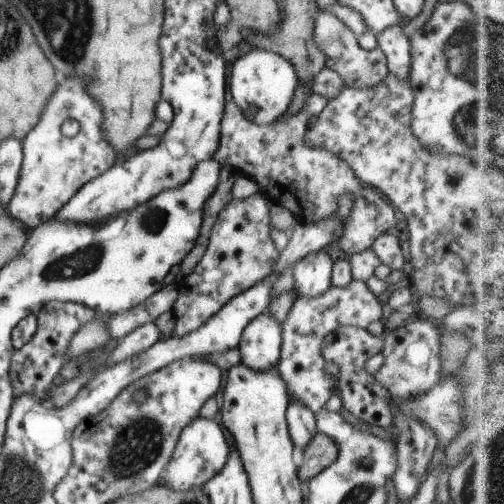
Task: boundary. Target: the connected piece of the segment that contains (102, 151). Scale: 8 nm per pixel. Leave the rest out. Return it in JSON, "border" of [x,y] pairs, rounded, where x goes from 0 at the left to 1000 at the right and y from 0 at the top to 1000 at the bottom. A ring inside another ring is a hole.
{"border":[[[131,155],[127,167],[111,175],[111,183],[99,190],[79,242],[71,246],[42,280],[46,294],[46,319],[40,335],[40,357],[28,379],[24,397],[12,411],[24,433],[32,433],[52,448],[54,458],[69,454],[85,440],[95,440],[111,423],[183,353],[206,345],[226,321],[230,321],[230,302],[214,286],[214,278],[202,266],[202,230],[206,218],[198,202],[171,183],[171,163],[163,155]],[[131,238],[151,238],[159,246],[159,258],[151,268],[137,268],[127,262]]]}

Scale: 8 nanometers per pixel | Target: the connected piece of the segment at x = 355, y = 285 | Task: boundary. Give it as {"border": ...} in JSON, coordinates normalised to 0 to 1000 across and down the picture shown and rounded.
{"border":[[[698,556],[683,571],[657,565],[643,583],[611,591],[583,581],[573,637],[562,643],[556,718],[550,732],[567,762],[575,794],[595,794],[619,821],[645,810],[669,752],[647,742],[639,710],[639,679],[647,663],[675,647],[708,647],[726,653],[734,639],[760,629],[758,593],[746,587],[718,556]]]}

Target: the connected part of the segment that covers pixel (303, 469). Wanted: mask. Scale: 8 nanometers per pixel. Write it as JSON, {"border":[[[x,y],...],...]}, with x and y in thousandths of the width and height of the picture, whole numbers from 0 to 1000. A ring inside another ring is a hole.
{"border":[[[627,859],[601,895],[603,915],[595,925],[591,944],[605,962],[621,944],[667,913],[673,893],[671,881],[655,865]]]}

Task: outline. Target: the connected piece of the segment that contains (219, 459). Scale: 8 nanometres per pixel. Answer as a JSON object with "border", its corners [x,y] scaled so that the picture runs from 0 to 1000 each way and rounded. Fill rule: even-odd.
{"border":[[[393,827],[361,853],[341,909],[323,935],[315,958],[353,976],[357,972],[369,976],[381,968],[401,970],[413,952],[421,952],[444,929],[448,909],[452,909],[452,877],[437,841],[429,841],[425,831],[409,833]]]}

